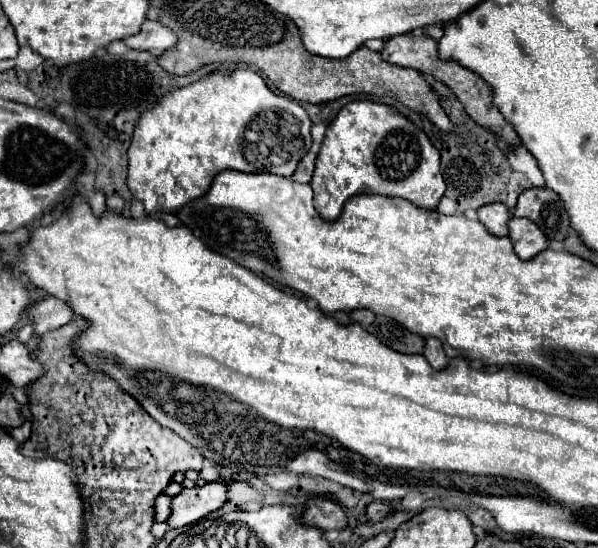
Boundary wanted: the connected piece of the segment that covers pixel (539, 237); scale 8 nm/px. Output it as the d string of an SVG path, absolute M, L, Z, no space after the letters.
M512 217L508 221L508 237L514 243L514 251L520 259L532 259L540 251L548 247L548 239L544 239L544 233L540 227L536 227L528 219Z

